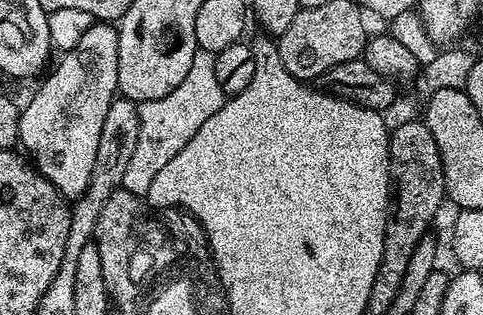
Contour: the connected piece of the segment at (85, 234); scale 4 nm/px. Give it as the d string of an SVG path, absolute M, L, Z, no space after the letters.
M128 97L114 98L107 121L103 121L103 133L99 137L99 153L89 188L71 207L71 229L67 233L66 260L74 260L85 245L94 242L100 210L107 204L107 199L111 197L113 191L121 187L123 173L127 170L127 164L131 162L131 156L135 154L135 141L139 141L140 124L141 113L138 104L133 103Z

